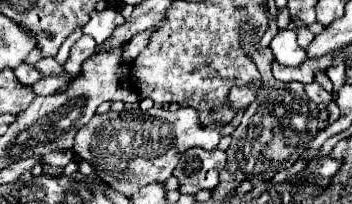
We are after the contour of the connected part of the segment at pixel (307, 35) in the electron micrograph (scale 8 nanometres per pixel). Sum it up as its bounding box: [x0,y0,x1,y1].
[288,22,315,48]

